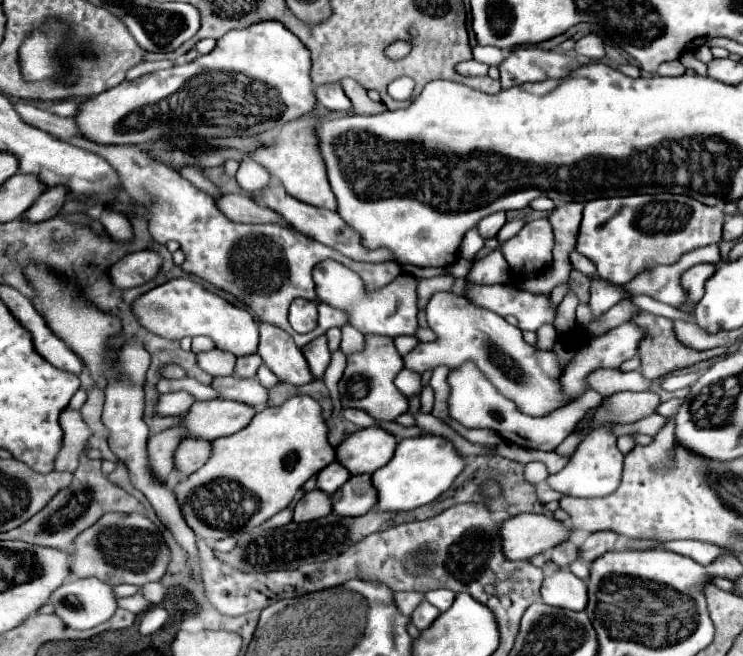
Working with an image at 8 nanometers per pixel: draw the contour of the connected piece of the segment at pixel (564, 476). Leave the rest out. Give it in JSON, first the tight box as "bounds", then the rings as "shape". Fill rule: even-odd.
{"bounds":[547,417,625,497],"shape":[[[585,417],[577,423],[575,431],[587,431],[585,439],[577,445],[575,453],[569,457],[569,463],[557,473],[547,477],[547,485],[563,495],[571,497],[605,497],[617,489],[621,483],[621,471],[623,471],[623,459],[625,455],[617,449],[617,437],[613,435],[611,421],[597,423],[593,417]]]}

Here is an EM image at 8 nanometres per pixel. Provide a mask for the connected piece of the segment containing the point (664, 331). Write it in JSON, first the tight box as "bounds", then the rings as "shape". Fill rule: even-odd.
{"bounds":[633,313,727,381],"shape":[[[639,313],[633,323],[641,325],[645,329],[645,341],[641,341],[641,349],[639,349],[639,357],[641,357],[641,373],[643,377],[647,377],[649,381],[653,379],[659,379],[675,369],[683,369],[683,367],[691,367],[699,361],[707,361],[707,359],[713,359],[713,357],[721,357],[727,353],[727,347],[715,347],[715,349],[707,349],[707,351],[697,351],[697,349],[691,349],[687,345],[683,345],[681,341],[677,341],[675,337],[675,331],[673,331],[673,321],[671,319],[665,319],[665,317],[657,317],[657,315],[651,315],[651,313]]]}

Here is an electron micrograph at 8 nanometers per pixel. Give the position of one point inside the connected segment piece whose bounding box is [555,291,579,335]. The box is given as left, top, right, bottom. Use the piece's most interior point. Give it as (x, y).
(566, 316)

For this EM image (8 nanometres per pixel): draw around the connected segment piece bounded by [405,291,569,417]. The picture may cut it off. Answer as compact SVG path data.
M451 291L433 293L426 306L428 326L437 333L437 341L419 343L405 355L405 367L417 373L435 369L437 365L449 365L457 369L465 361L475 361L477 367L497 385L497 389L509 397L517 407L533 417L545 417L555 409L569 403L569 397L561 391L561 363L551 351L537 351L523 341L521 329L509 325L493 311L471 305L465 297Z

